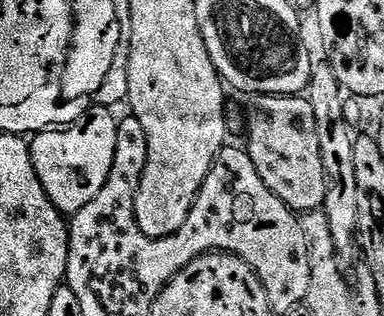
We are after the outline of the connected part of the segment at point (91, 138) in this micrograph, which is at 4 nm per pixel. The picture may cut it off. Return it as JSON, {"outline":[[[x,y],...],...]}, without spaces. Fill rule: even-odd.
{"outline":[[[91,106],[86,114],[80,116],[70,126],[38,132],[30,143],[30,156],[46,196],[53,201],[56,210],[70,217],[73,217],[80,209],[84,209],[84,205],[88,205],[88,201],[92,201],[92,197],[96,197],[96,193],[104,189],[108,181],[108,173],[112,169],[112,161],[116,157],[119,120],[114,119],[113,113],[108,108],[93,107]]]}

